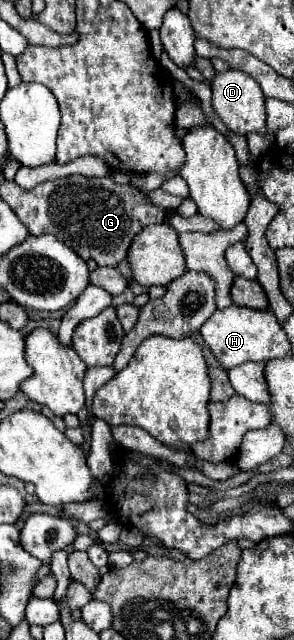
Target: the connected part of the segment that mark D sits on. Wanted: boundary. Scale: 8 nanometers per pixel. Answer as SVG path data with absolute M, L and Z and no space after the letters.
M226 70L212 80L212 110L234 134L266 134L266 110L260 84L242 70Z

